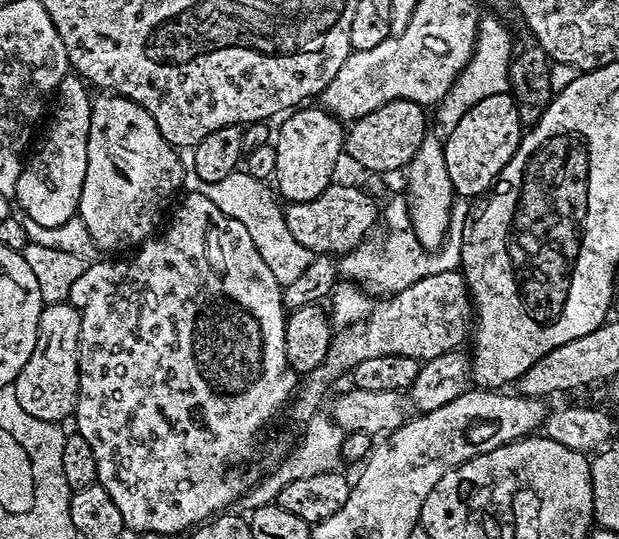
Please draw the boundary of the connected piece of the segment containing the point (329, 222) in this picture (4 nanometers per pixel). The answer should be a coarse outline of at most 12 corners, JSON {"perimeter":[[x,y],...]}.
{"perimeter":[[333,182],[289,203],[294,238],[314,254],[369,239],[378,204],[363,187]]}

